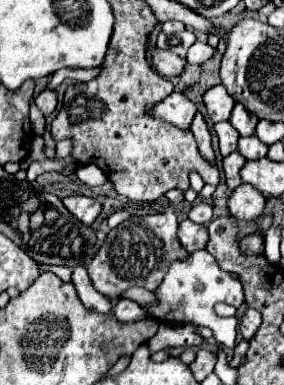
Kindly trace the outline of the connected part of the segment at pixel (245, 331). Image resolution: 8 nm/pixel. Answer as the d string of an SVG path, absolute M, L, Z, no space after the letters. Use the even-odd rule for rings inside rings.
M247 309L245 315L241 317L241 323L239 323L241 335L245 339L253 339L259 327L261 327L261 313L257 313L257 309Z

